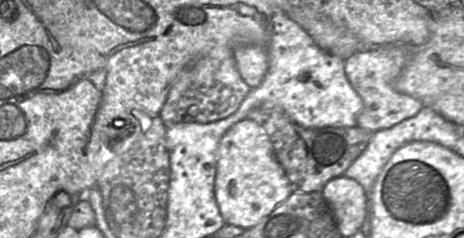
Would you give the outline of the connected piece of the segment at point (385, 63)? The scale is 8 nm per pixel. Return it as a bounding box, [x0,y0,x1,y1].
[344,44,424,132]

